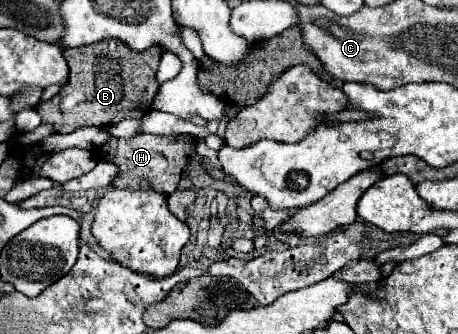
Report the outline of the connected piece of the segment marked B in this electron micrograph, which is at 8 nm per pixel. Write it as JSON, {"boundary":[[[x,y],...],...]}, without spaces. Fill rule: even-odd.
{"boundary":[[[106,39],[94,45],[64,49],[70,67],[66,87],[48,101],[36,105],[42,121],[54,125],[56,133],[72,133],[80,127],[108,127],[122,119],[142,119],[150,109],[158,91],[156,71],[162,49],[150,47],[134,53],[124,41]]]}

